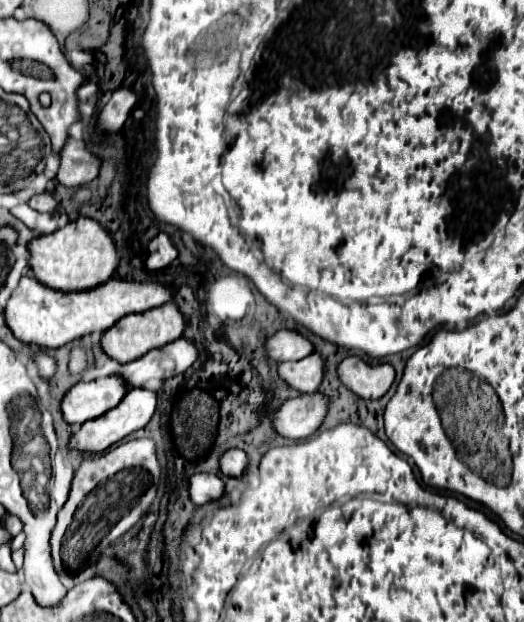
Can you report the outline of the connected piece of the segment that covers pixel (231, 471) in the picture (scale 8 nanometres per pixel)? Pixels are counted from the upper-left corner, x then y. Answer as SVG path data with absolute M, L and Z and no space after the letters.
M230 449L220 459L220 469L228 477L242 477L248 467L248 455L240 449Z

